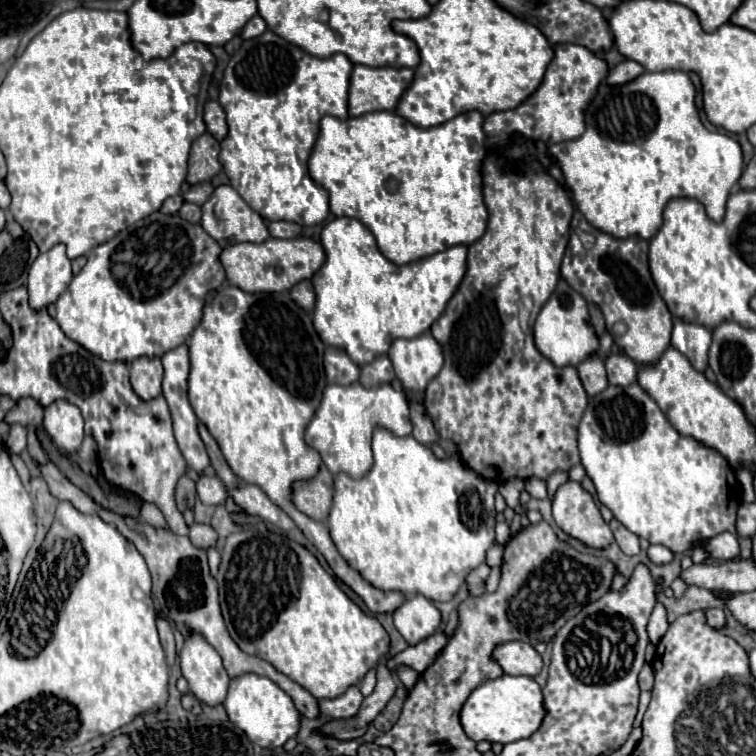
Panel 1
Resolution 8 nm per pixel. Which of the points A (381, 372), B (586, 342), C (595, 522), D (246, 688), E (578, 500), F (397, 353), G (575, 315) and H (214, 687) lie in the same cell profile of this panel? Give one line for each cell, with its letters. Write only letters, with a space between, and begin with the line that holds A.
A
B G
C E
D
F
H

